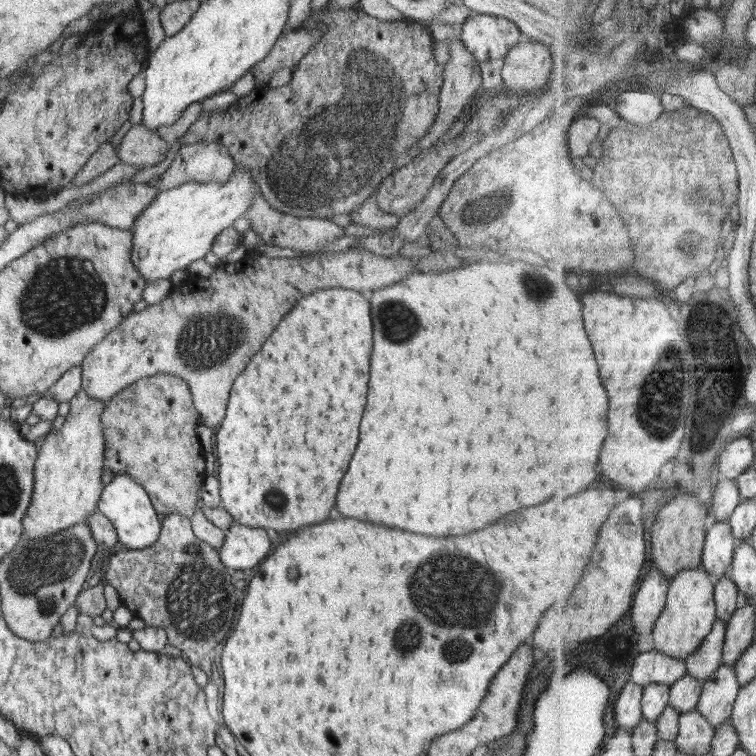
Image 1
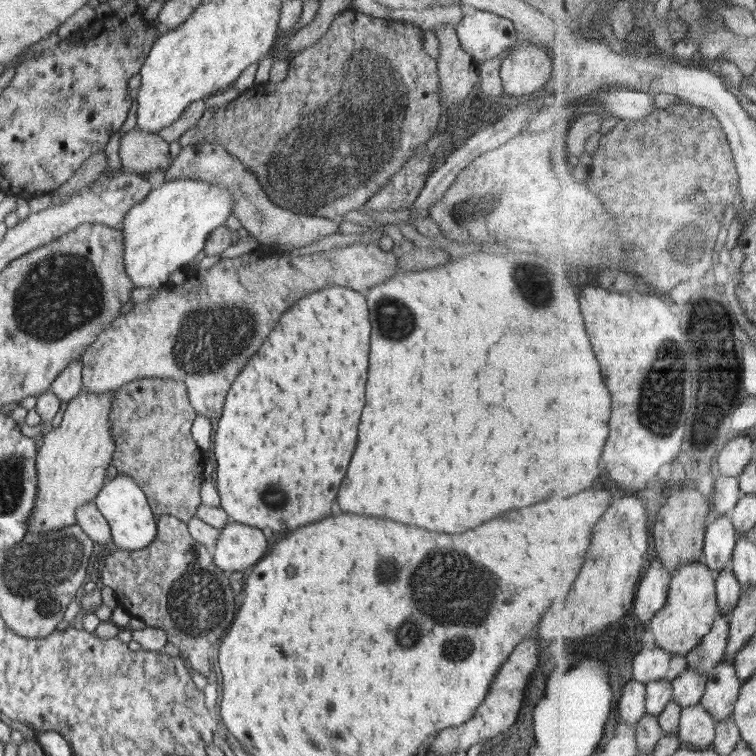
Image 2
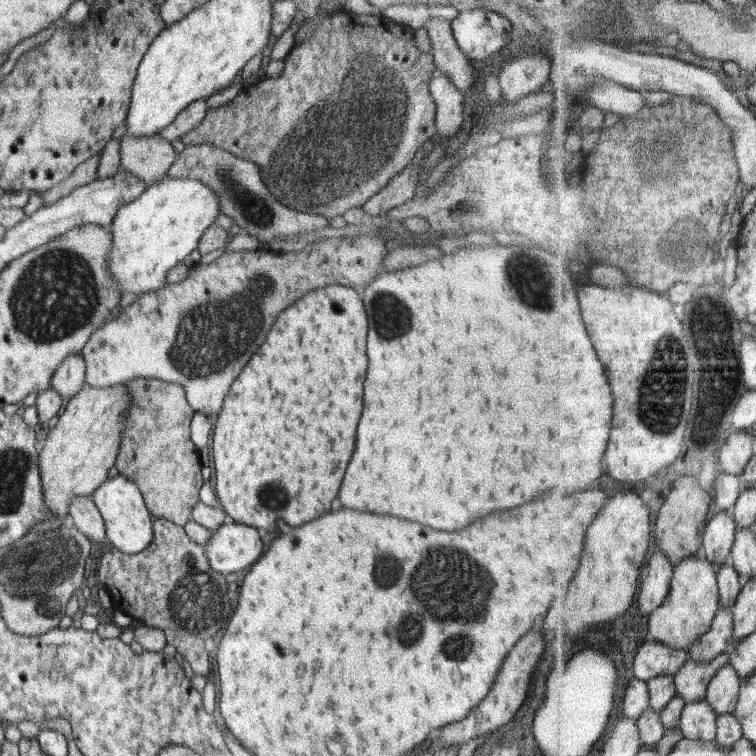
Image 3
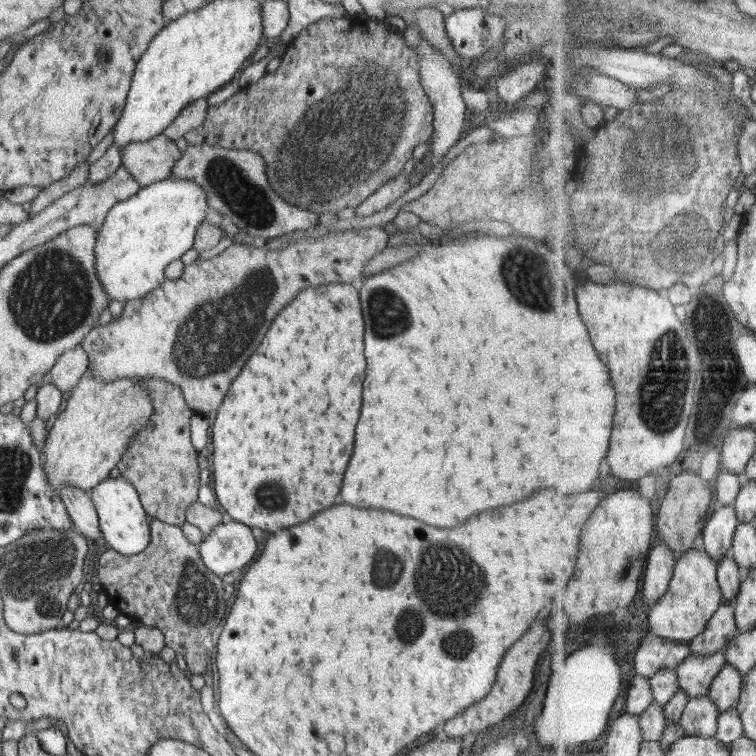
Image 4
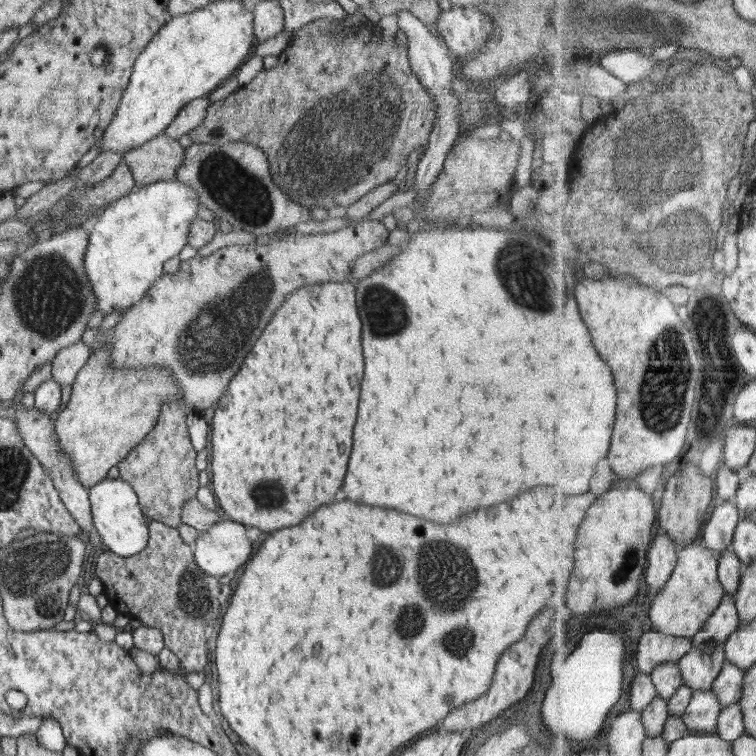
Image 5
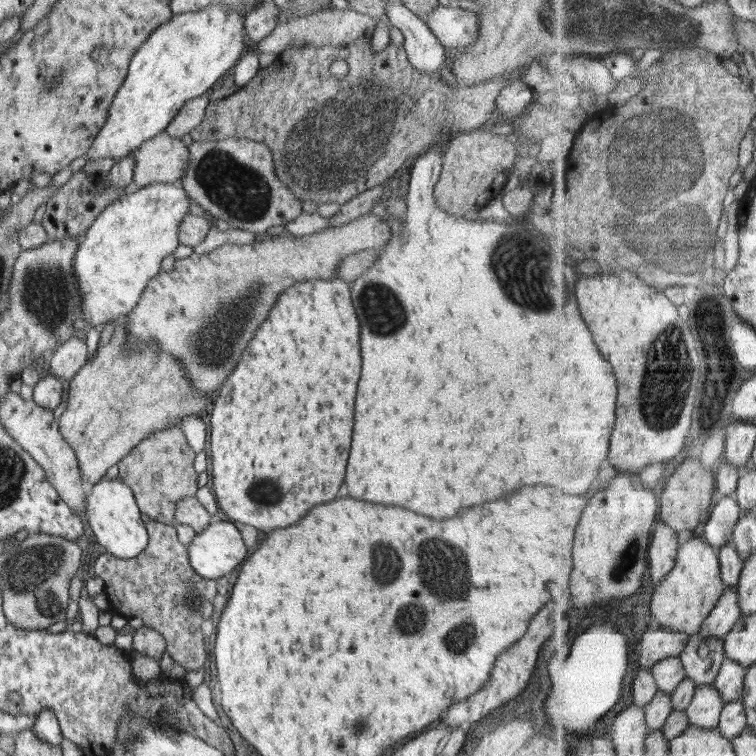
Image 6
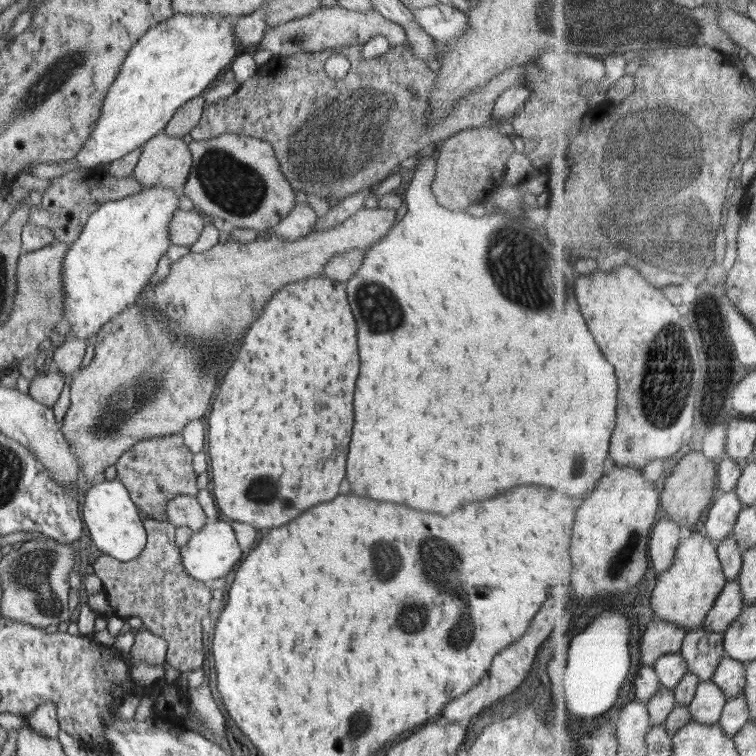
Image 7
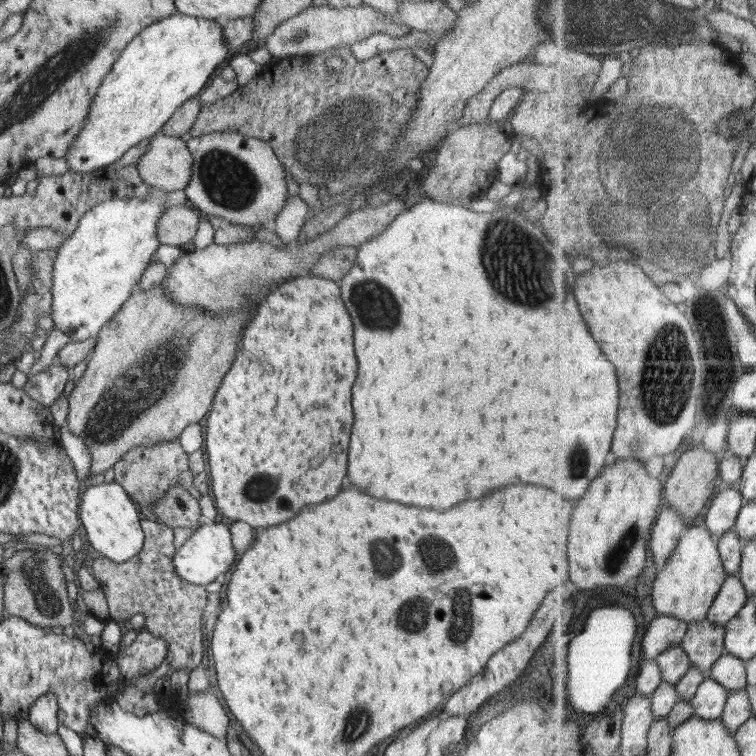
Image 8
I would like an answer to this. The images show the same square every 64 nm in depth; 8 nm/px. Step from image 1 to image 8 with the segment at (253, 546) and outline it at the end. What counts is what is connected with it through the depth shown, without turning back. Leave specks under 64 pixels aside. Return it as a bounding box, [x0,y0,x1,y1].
[173,522,236,587]

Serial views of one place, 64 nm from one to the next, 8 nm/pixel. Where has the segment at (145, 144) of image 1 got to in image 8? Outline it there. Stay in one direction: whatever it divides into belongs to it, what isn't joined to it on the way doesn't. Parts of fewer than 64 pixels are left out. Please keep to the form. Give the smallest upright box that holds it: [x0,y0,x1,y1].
[136,132,194,192]

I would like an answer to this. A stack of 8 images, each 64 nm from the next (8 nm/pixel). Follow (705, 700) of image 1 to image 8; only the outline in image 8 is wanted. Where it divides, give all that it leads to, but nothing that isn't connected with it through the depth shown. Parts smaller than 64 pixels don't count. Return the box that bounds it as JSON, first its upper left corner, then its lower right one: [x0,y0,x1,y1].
[710,654,749,690]

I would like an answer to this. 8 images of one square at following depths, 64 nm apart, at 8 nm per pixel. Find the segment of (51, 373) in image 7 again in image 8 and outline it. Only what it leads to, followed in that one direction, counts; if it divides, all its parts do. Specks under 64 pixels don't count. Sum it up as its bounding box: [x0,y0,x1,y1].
[23,364,70,408]

